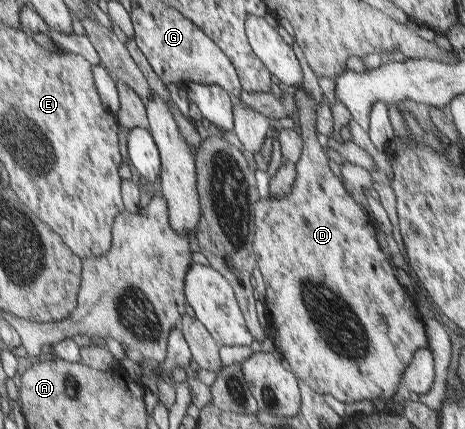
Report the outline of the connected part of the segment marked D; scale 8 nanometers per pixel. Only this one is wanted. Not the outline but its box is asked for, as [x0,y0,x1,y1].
[248,86,428,402]

